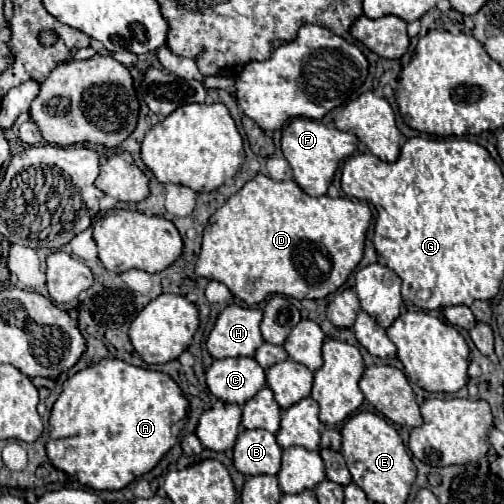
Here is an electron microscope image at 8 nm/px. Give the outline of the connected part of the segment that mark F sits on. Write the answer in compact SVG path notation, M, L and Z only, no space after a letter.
M295 118L282 131L281 150L287 162L293 168L295 182L309 194L309 196L323 196L327 194L327 186L331 184L339 164L349 158L357 150L357 136L349 132L341 132L337 128L327 128L319 120L309 118Z

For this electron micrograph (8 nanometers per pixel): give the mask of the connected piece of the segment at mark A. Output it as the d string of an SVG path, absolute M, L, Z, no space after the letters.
M105 358L77 372L63 384L63 392L53 404L49 418L51 438L47 442L47 456L55 468L75 476L93 490L121 490L157 466L177 444L179 432L187 424L187 408L189 402L171 376L117 358Z

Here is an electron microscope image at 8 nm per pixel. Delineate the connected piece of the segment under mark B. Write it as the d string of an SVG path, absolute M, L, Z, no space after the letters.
M241 430L235 448L233 464L241 474L277 474L281 468L281 446L267 430Z

